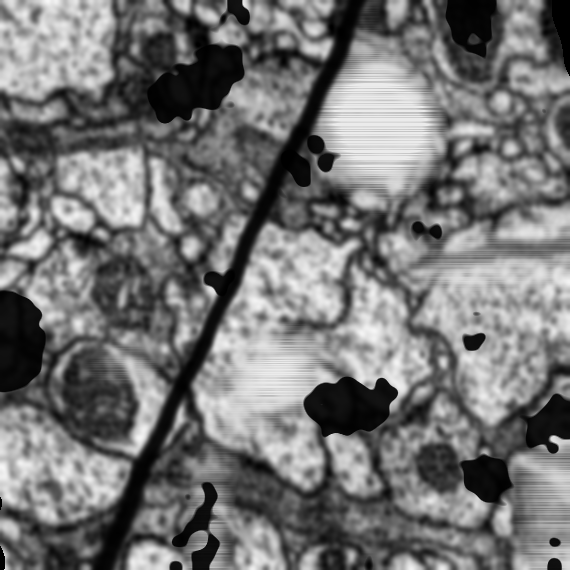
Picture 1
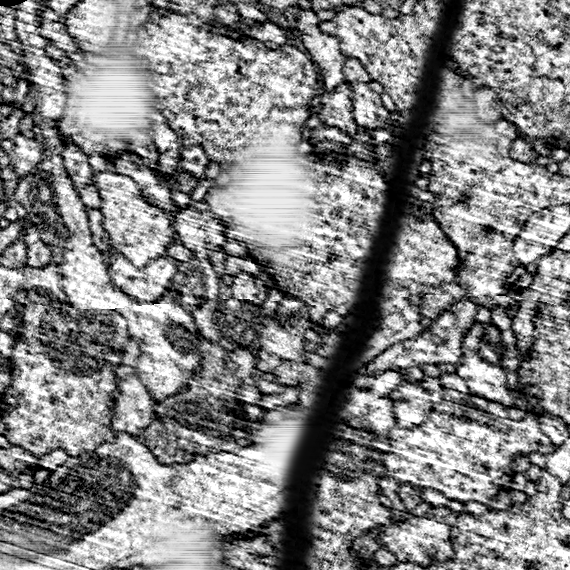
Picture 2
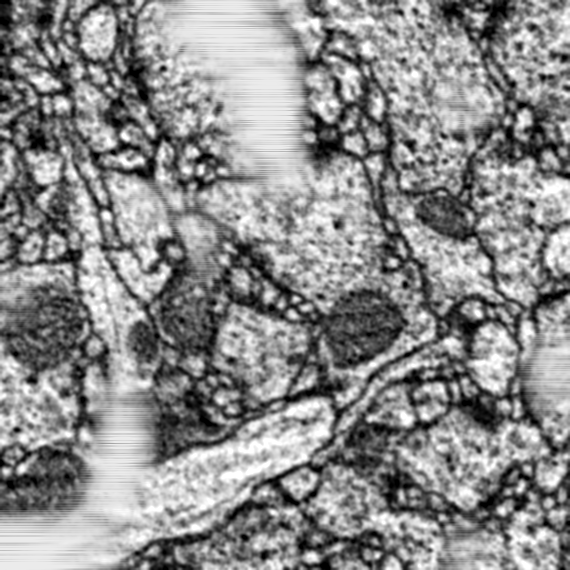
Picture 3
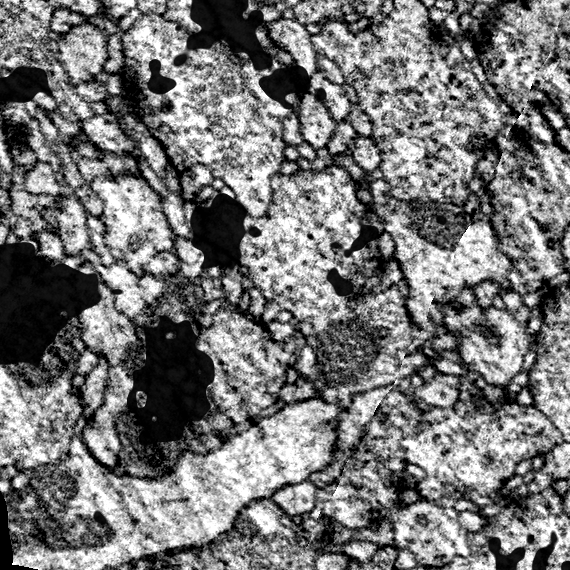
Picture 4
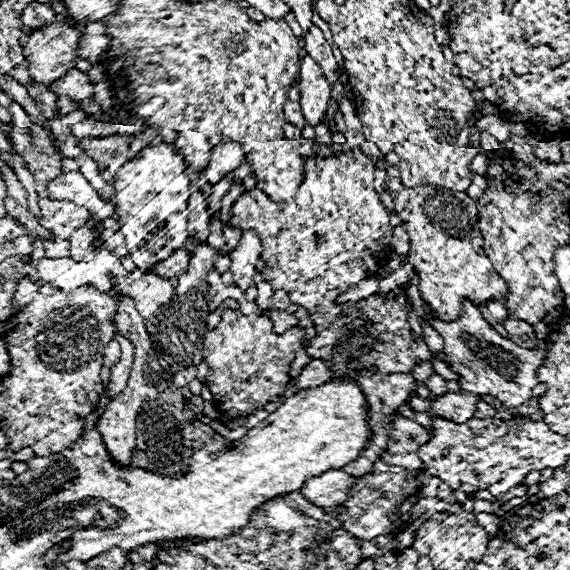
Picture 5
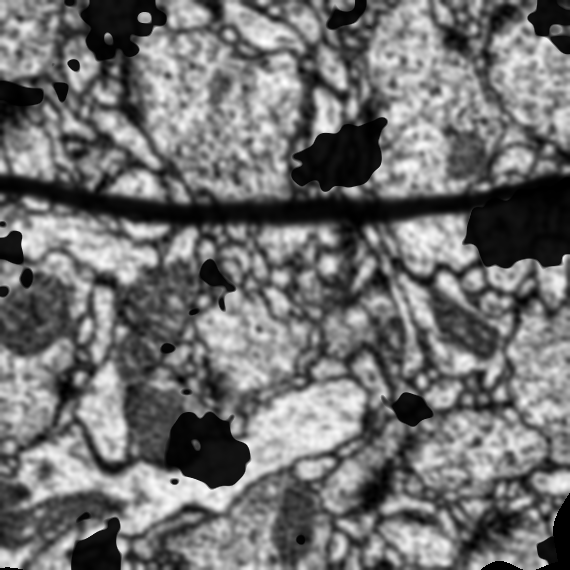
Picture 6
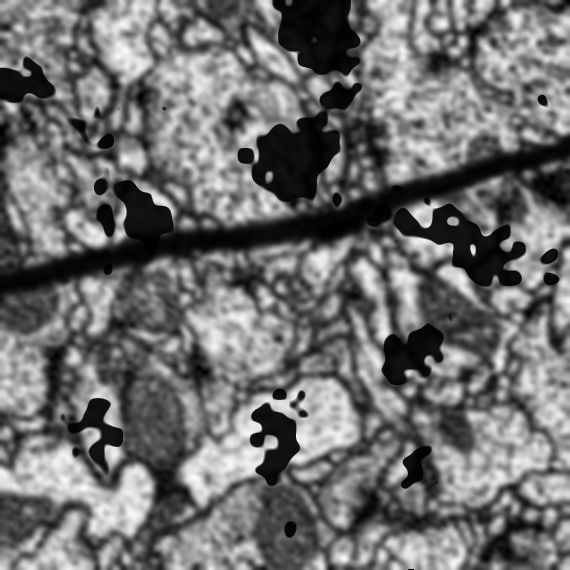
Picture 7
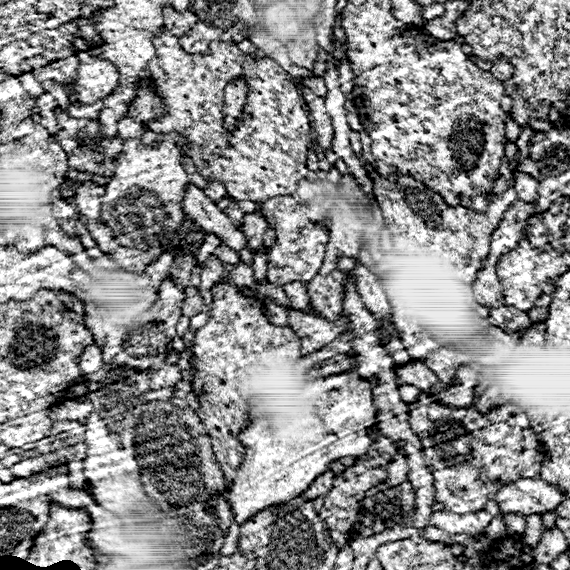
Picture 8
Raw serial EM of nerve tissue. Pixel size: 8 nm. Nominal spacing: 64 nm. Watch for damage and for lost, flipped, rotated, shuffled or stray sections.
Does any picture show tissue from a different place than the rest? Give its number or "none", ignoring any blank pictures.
1

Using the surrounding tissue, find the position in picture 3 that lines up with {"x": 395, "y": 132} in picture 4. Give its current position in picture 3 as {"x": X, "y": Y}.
{"x": 404, "y": 114}

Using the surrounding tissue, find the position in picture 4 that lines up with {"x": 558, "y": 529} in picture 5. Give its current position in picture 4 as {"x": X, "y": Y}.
{"x": 543, "y": 532}

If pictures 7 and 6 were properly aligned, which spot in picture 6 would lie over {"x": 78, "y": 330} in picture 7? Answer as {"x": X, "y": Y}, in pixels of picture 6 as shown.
{"x": 84, "y": 346}

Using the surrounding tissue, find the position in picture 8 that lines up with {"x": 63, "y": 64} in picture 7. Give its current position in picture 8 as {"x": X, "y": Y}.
{"x": 63, "y": 47}

